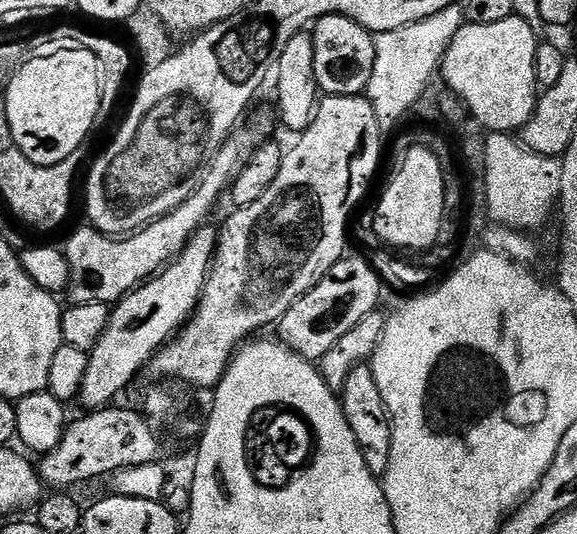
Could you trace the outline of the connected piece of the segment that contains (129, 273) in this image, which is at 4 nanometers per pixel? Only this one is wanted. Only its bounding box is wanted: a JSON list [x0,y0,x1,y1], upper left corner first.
[62,123,268,305]

